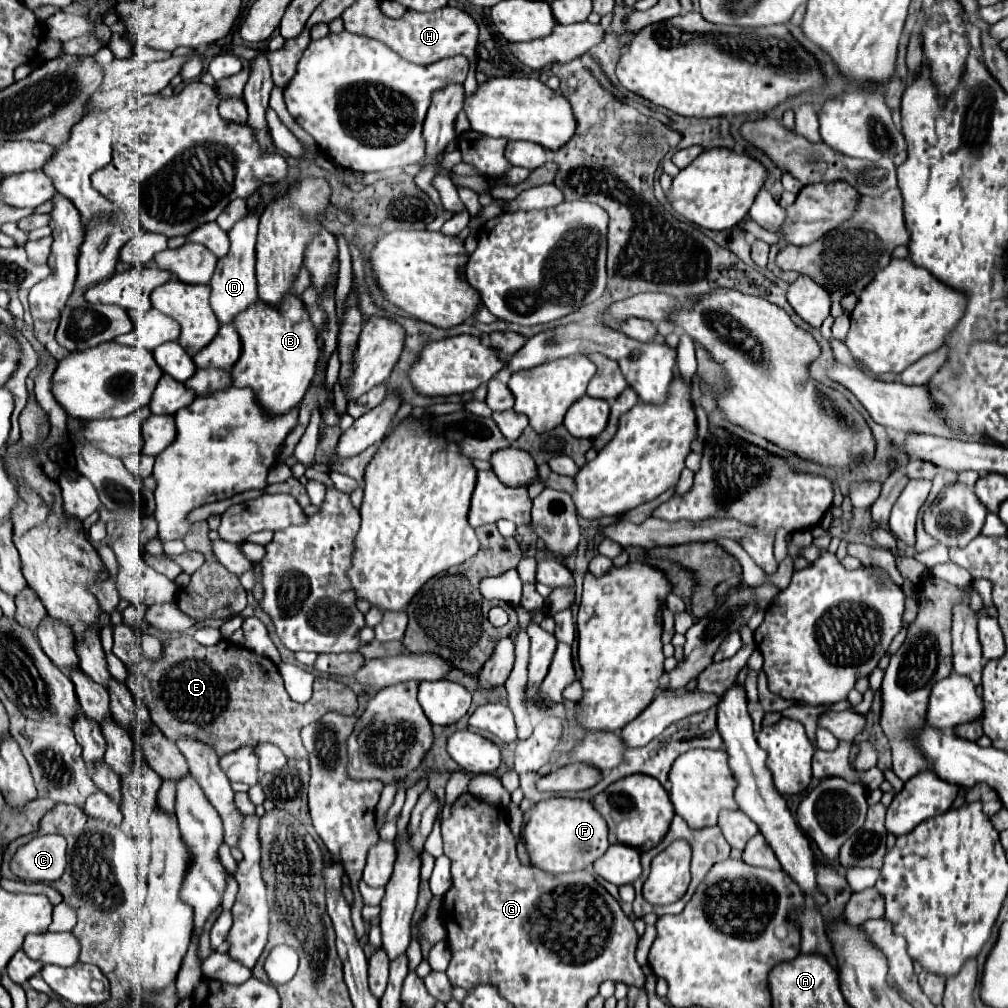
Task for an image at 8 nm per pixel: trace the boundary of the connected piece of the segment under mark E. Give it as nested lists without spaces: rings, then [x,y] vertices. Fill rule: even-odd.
[[[171,639],[165,643],[163,657],[155,663],[141,657],[141,673],[127,677],[139,705],[147,705],[151,721],[169,737],[197,737],[207,745],[213,745],[217,755],[231,753],[241,745],[275,743],[283,753],[291,757],[305,757],[301,745],[301,729],[309,721],[321,719],[327,711],[339,711],[353,715],[357,711],[357,697],[311,697],[307,703],[289,699],[277,665],[249,649],[235,647],[235,643],[223,639],[213,647],[199,645],[195,639]],[[235,665],[241,669],[239,679],[229,679],[227,669]]]

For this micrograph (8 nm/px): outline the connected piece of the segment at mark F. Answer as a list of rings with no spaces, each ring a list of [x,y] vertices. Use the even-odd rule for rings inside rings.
[[[549,797],[535,803],[529,811],[523,813],[523,817],[525,825],[521,831],[521,839],[525,841],[531,865],[547,873],[557,875],[587,869],[609,847],[605,819],[595,811],[591,801]]]

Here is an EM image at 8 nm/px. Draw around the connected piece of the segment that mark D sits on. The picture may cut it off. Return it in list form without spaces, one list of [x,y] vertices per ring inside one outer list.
[[[249,211],[229,229],[229,253],[217,261],[217,269],[211,277],[211,307],[219,323],[233,323],[233,317],[245,311],[251,303],[257,301],[257,279],[255,279],[255,237],[257,237],[259,215]]]

